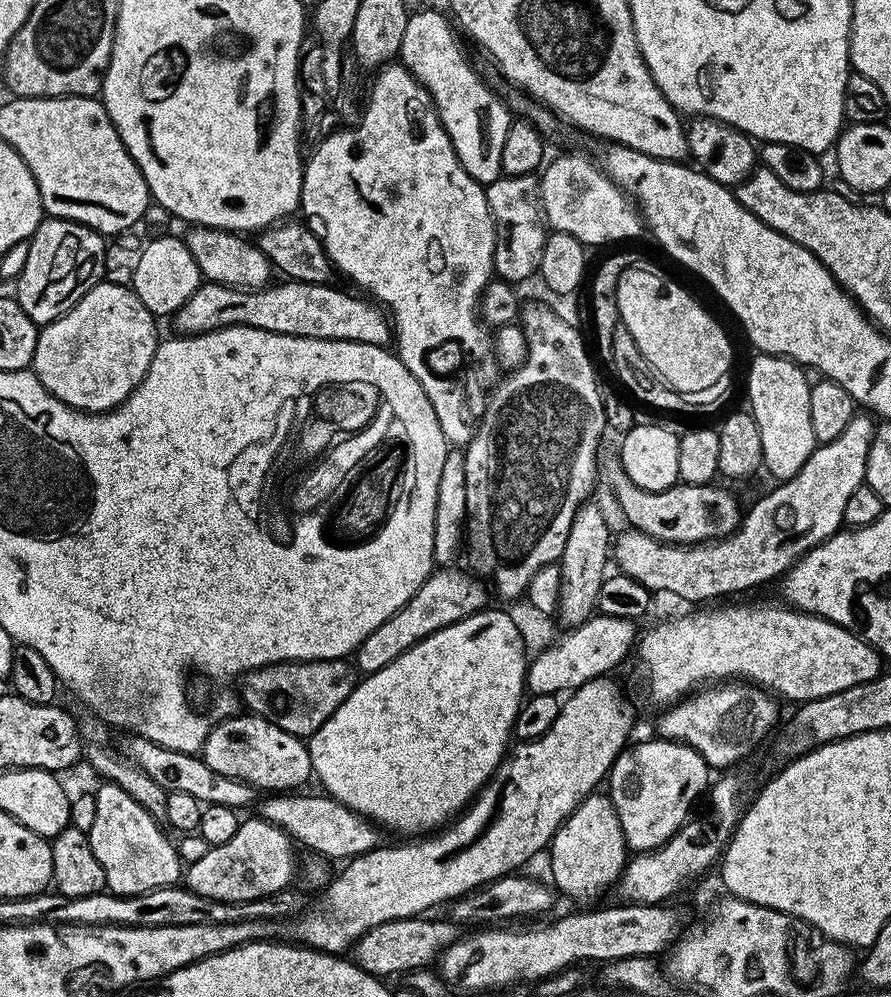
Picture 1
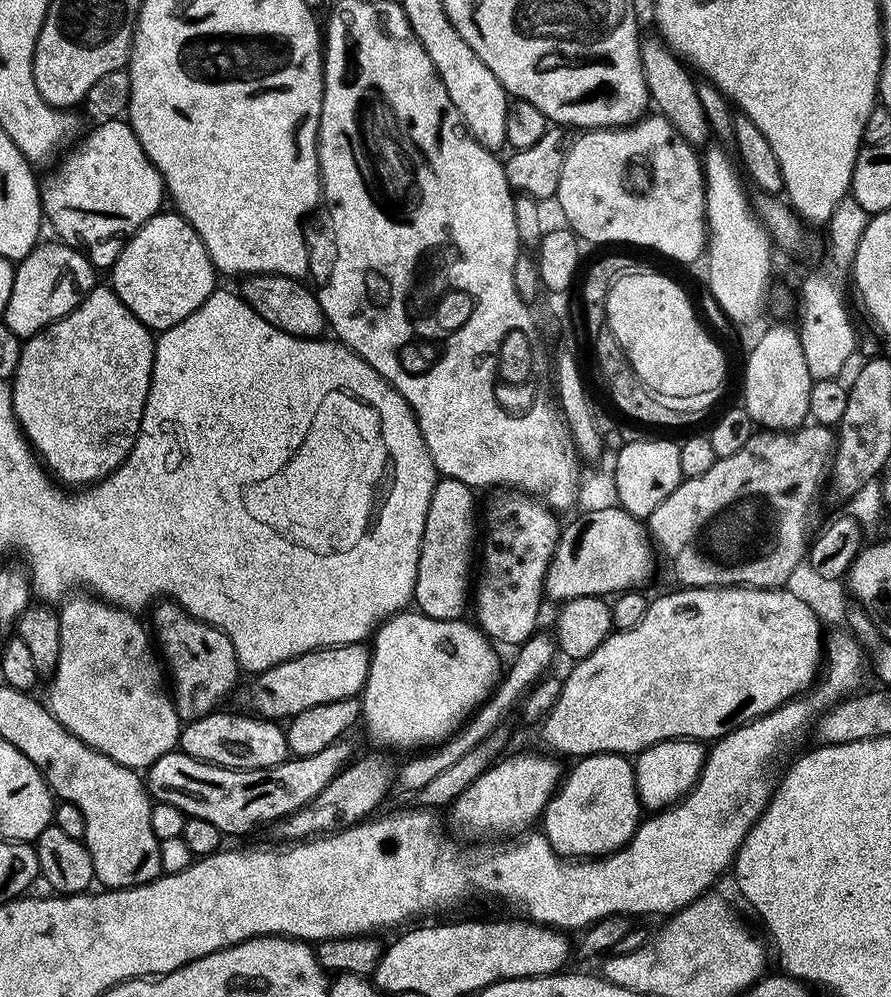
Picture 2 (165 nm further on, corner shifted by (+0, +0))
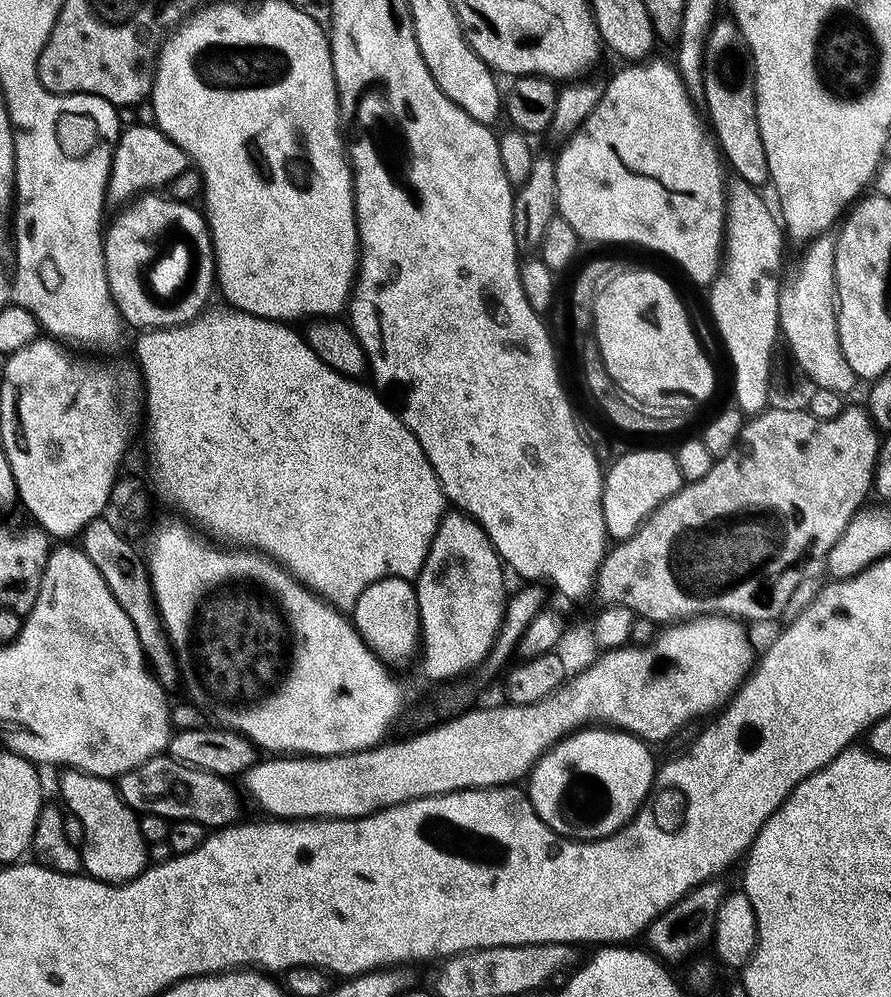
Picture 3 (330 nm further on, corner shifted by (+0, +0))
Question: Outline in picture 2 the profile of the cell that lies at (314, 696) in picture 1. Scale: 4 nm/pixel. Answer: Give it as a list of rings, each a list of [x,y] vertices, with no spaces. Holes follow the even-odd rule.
[[[175,602],[157,603],[151,612],[150,628],[154,633],[155,647],[170,677],[170,692],[174,697],[176,713],[184,722],[212,715],[214,710],[223,705],[220,703],[231,694],[236,679],[242,675],[234,642],[230,642],[222,630],[195,620],[184,607]]]

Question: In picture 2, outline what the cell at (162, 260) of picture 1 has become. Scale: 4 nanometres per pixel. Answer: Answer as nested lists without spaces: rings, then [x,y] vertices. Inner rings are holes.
[[[164,210],[148,221],[156,224],[154,234],[158,234],[160,228],[166,228],[166,236],[152,236],[152,232],[146,230],[144,234],[138,234],[138,238],[130,237],[124,243],[124,249],[120,251],[116,261],[112,263],[110,287],[116,291],[118,298],[122,298],[126,310],[130,310],[130,314],[134,314],[138,322],[142,322],[153,333],[159,334],[190,318],[190,314],[194,314],[194,310],[198,310],[198,306],[202,306],[202,302],[206,302],[206,298],[210,298],[210,294],[217,291],[218,273],[212,265],[212,259],[208,257],[202,238],[198,238],[196,231],[188,225],[183,216],[172,210]]]

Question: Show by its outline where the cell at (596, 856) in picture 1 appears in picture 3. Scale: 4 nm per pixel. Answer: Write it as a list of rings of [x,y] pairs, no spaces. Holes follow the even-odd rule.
[[[585,726],[574,731],[560,740],[544,755],[535,768],[532,769],[526,780],[526,791],[528,797],[532,800],[532,805],[537,814],[542,818],[542,822],[546,822],[546,826],[550,826],[553,832],[558,836],[569,836],[571,840],[601,840],[604,836],[613,836],[617,830],[624,827],[637,812],[645,800],[648,799],[654,788],[656,779],[657,761],[652,761],[652,752],[647,743],[641,740],[639,736],[632,736],[629,732],[621,732],[619,728],[611,726]]]

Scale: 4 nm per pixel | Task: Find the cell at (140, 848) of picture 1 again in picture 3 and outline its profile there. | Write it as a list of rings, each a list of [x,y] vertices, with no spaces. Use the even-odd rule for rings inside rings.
[[[77,768],[61,771],[60,796],[71,815],[82,818],[84,842],[79,845],[83,871],[94,880],[124,884],[149,867],[148,845],[142,838],[140,816],[120,797],[119,787],[111,779],[91,776]]]

